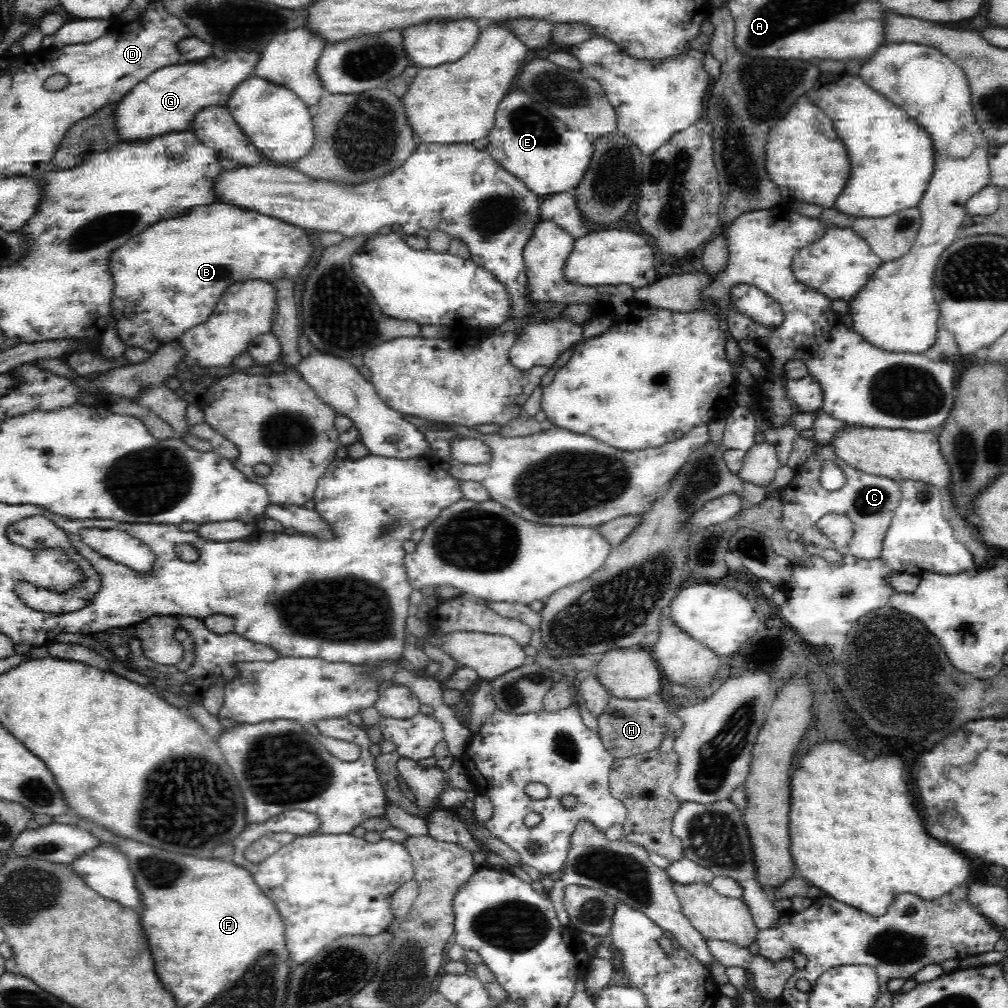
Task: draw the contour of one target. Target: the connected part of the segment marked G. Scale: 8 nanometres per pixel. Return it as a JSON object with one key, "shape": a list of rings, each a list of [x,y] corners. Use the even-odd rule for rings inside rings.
{"shape":[[[224,52],[221,57],[214,53],[200,61],[174,64],[158,69],[132,88],[130,94],[118,104],[116,126],[120,143],[149,140],[166,132],[182,132],[190,128],[198,111],[214,105],[227,106],[227,100],[242,81],[254,76],[261,52]]]}

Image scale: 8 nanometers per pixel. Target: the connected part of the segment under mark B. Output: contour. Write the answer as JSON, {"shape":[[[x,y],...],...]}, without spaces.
{"shape":[[[230,204],[198,206],[182,218],[162,220],[152,224],[128,240],[118,252],[112,252],[108,260],[110,275],[114,281],[111,314],[116,318],[118,336],[127,346],[139,346],[154,353],[159,344],[179,339],[186,330],[202,324],[221,300],[223,292],[234,282],[256,278],[273,284],[282,279],[295,280],[308,266],[315,248],[305,229],[274,220],[273,216],[254,216],[254,212],[242,212],[242,208],[230,208]]]}

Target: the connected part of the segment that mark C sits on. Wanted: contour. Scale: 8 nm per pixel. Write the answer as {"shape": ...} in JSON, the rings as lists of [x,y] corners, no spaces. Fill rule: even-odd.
{"shape":[[[824,445],[817,457],[811,456],[805,464],[796,467],[795,470],[796,476],[792,482],[782,489],[782,527],[790,532],[796,532],[800,540],[828,547],[830,540],[819,530],[819,520],[830,513],[846,515],[854,523],[855,528],[848,544],[851,555],[864,560],[880,559],[883,538],[887,528],[890,528],[892,517],[901,500],[899,482],[886,476],[866,474],[843,464],[842,460],[837,460],[834,455],[833,446],[828,445]],[[826,460],[842,467],[845,474],[844,488],[836,492],[827,492],[820,484],[820,472],[823,461]]]}

